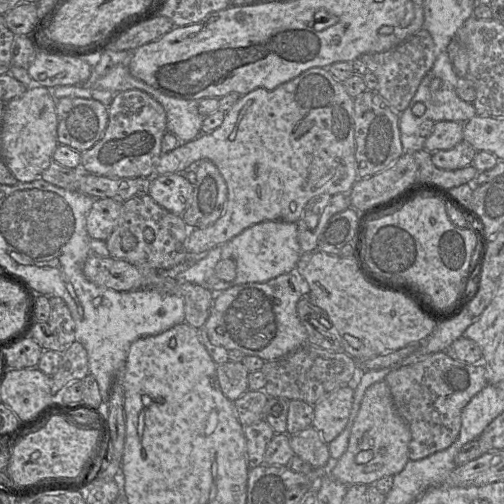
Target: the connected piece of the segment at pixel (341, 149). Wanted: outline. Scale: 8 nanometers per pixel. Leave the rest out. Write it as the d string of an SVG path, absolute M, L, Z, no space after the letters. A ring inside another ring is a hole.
M314 67L310 68L294 79L285 82L273 90L257 88L243 95L240 100L226 112L223 123L214 131L203 134L190 142L182 143L174 150L163 153L156 166L156 175L172 174L181 172L190 165L200 160L210 160L213 162L222 174L227 184L227 202L226 208L222 216L213 224L204 228L193 228L189 230L185 241L187 254L198 254L209 251L212 248L223 245L235 236L239 235L248 227L267 220L295 222L300 219L302 212L310 199L319 194L335 195L337 193L349 193L354 183L358 180L355 159L355 136L354 136L354 120L353 120L354 99L345 91L341 82L335 79L329 72L328 68Z

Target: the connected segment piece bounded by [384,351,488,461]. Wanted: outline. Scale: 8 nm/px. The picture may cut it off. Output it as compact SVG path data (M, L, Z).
M448 351L429 354L421 361L393 370L384 381L390 387L398 413L409 426L408 457L412 461L444 450L456 440L462 410L488 384L482 362L461 362Z

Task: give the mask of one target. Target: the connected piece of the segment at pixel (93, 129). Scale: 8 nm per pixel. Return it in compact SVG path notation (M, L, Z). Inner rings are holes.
M64 97L56 101L57 139L79 152L92 148L107 128L108 107L94 99Z

